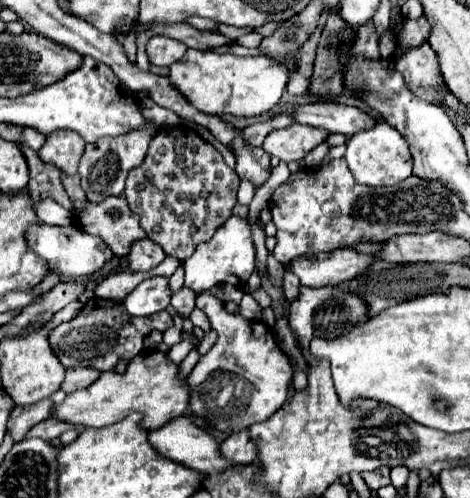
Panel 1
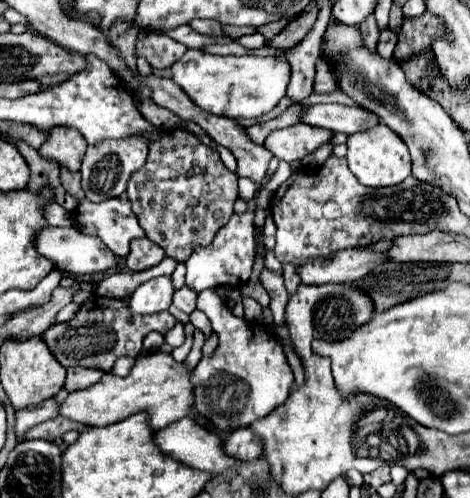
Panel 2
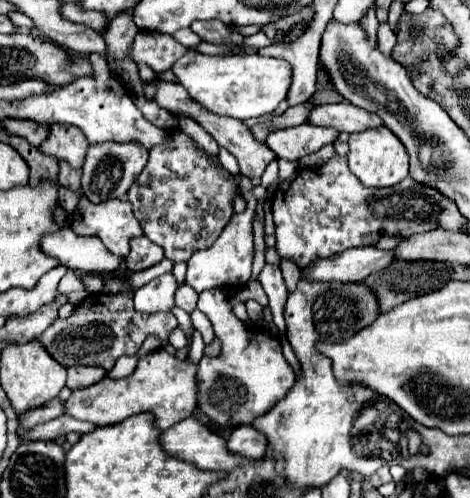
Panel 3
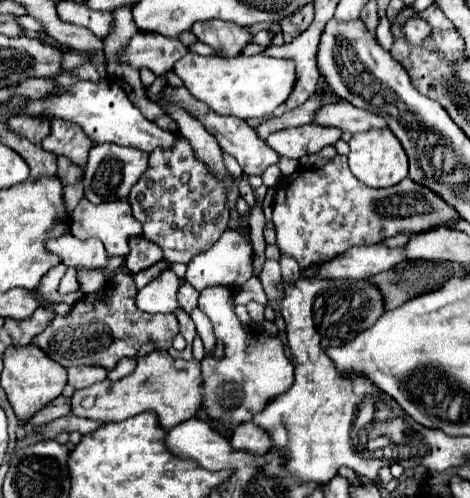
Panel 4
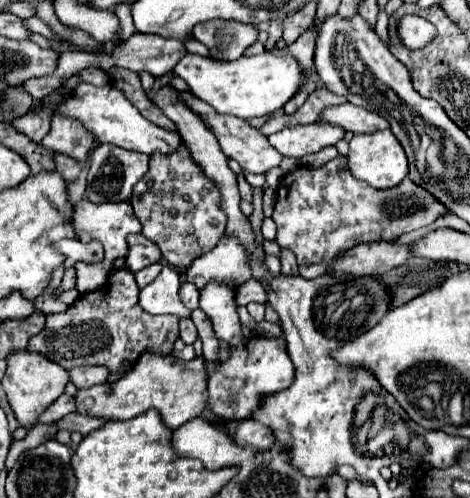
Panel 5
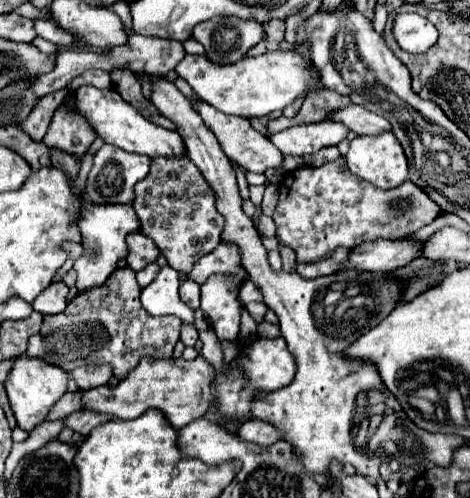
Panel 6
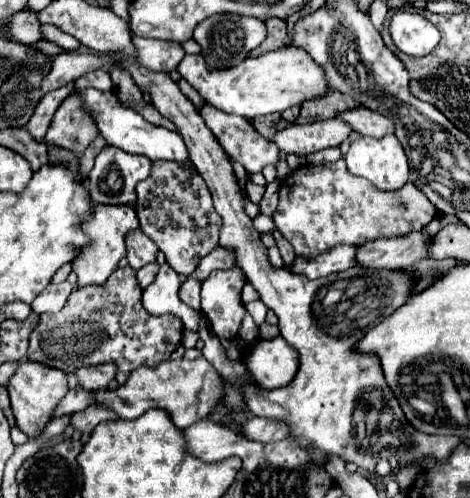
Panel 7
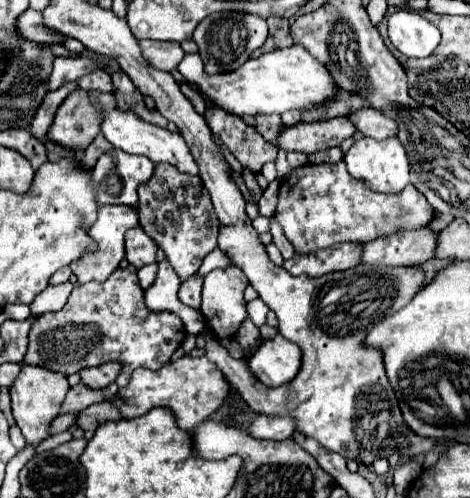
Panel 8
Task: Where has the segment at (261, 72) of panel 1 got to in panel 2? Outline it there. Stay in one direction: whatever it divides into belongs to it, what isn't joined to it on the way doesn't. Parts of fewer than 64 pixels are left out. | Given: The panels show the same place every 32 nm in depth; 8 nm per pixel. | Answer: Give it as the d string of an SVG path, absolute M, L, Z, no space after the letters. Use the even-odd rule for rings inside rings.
M200 50L186 52L186 64L172 66L172 80L206 112L228 118L258 118L284 98L290 82L290 64L280 58L262 56L212 56Z

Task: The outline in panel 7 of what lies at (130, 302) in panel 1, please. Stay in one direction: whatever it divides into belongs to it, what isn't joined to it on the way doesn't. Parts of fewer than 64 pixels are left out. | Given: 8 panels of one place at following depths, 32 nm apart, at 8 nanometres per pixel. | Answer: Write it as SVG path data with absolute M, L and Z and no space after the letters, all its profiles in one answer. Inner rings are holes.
M164 262L160 266L160 272L156 274L156 280L142 294L144 308L154 314L174 314L184 322L184 328L196 332L200 324L200 312L188 308L178 298L178 288L180 288L178 274L170 268L168 262Z

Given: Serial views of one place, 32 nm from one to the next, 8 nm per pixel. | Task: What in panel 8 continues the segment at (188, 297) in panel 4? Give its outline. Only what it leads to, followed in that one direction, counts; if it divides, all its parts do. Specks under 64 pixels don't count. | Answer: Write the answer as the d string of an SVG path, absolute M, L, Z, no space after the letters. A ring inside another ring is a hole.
M192 276L186 282L182 282L180 290L178 290L178 298L182 304L200 310L200 302L202 302L202 282L204 278L200 276Z

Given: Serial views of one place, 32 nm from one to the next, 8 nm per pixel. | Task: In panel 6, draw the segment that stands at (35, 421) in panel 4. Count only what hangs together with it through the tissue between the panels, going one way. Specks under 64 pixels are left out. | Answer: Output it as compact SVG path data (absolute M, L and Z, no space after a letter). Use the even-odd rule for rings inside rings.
M66 392L58 402L56 406L52 408L52 412L48 414L48 420L60 420L60 418L66 418L68 414L72 412L78 412L84 408L84 402L82 402L82 392Z

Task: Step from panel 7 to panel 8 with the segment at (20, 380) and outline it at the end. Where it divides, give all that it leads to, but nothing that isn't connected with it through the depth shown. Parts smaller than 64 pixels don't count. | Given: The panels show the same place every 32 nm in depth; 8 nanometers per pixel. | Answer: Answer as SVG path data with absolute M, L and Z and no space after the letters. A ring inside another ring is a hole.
M22 364L22 370L10 388L10 396L12 396L12 414L26 438L26 444L36 448L40 442L44 442L50 436L50 424L60 414L60 406L68 390L70 384L66 376L56 376L56 372L48 372L46 368Z

